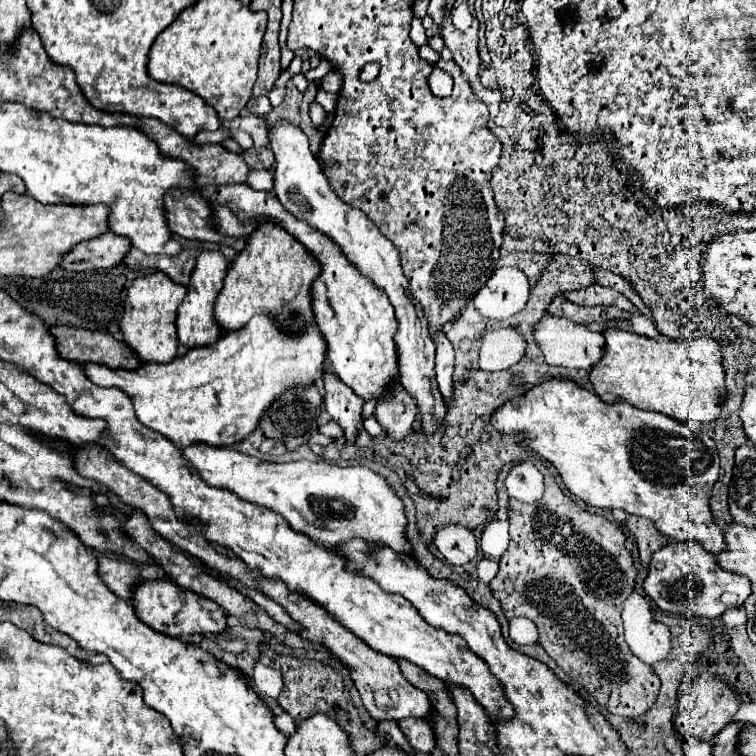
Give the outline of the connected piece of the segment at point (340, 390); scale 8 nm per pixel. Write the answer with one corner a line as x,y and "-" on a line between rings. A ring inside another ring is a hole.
325,368
323,384
325,384
325,410
345,430
345,440
355,442
357,430
363,426
361,406
365,400
359,398
349,386
345,386
331,368

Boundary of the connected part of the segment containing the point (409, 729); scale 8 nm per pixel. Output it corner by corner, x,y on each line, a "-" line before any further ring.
405,718
405,720
399,720
399,728
415,750
431,752
435,748
435,732
429,722
425,724
425,720
421,720
421,718
419,720

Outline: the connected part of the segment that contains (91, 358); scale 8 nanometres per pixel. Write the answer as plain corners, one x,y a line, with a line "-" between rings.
269,314
253,316
245,328
225,332
217,344
193,348
167,364
141,364
123,342
105,332
63,324
49,326
49,332
55,338
55,348
61,358
83,364
81,368
93,384
123,390
133,400
139,422
181,446
195,442
231,446
247,438
257,428
265,408
287,388
321,382
327,350
317,324
311,324
297,336
289,336
277,328

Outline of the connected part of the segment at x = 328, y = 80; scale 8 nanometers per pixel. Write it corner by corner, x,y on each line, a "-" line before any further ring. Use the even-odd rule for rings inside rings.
331,70
329,74
325,74
325,76
319,80
319,86
321,86
321,88
325,88
327,92
335,92
335,94
341,90
341,84
343,84
341,74
335,72
335,70

